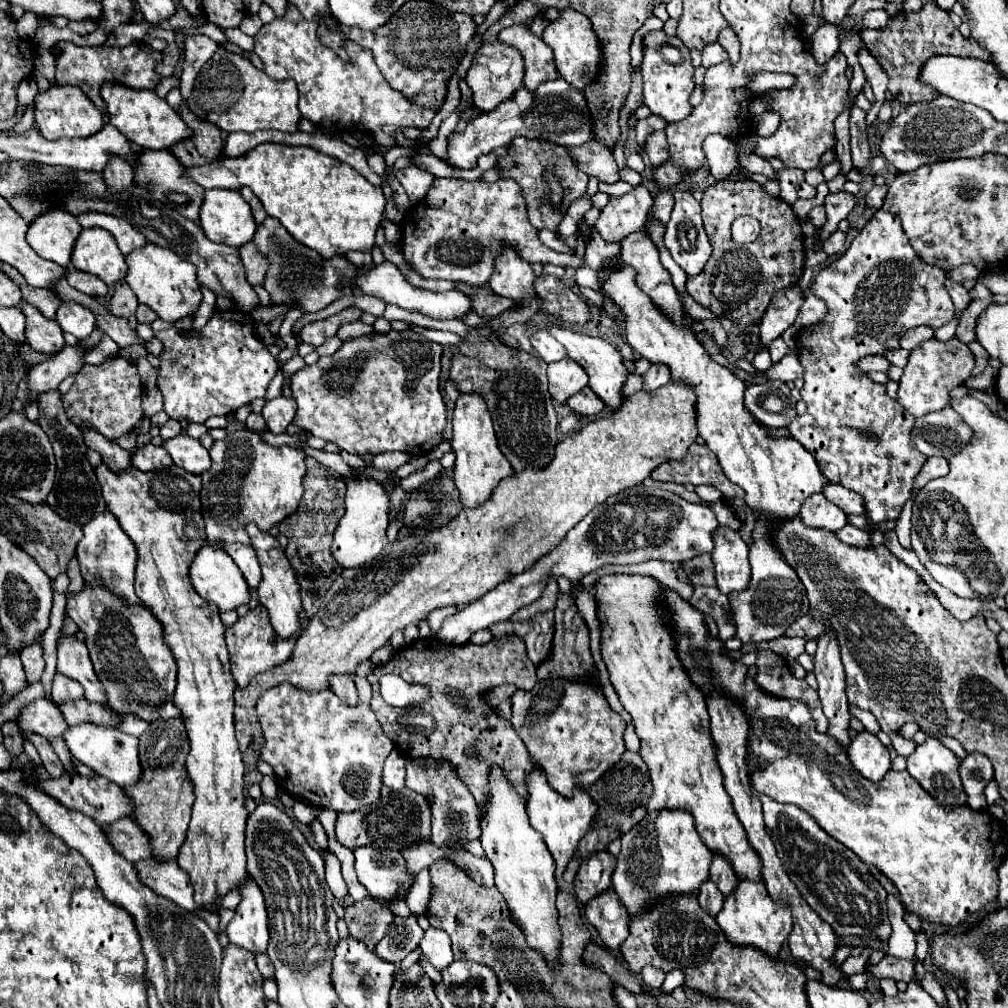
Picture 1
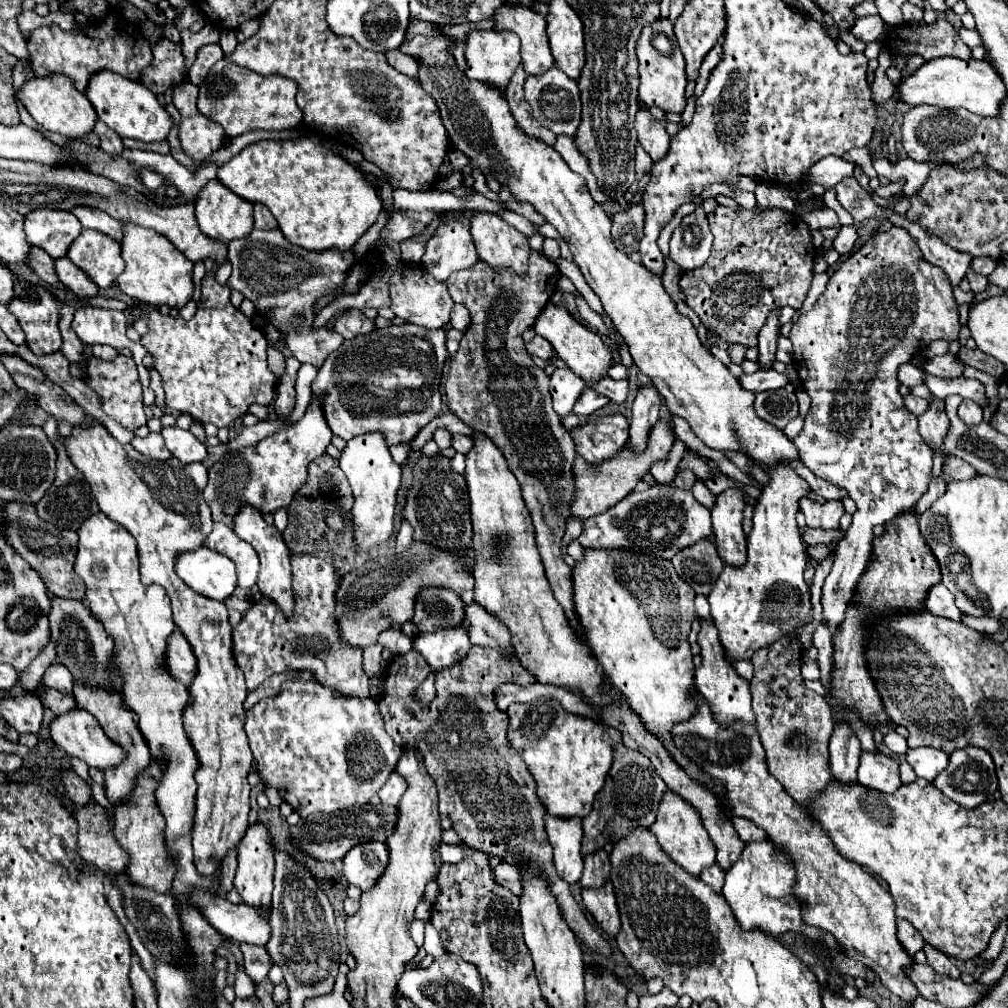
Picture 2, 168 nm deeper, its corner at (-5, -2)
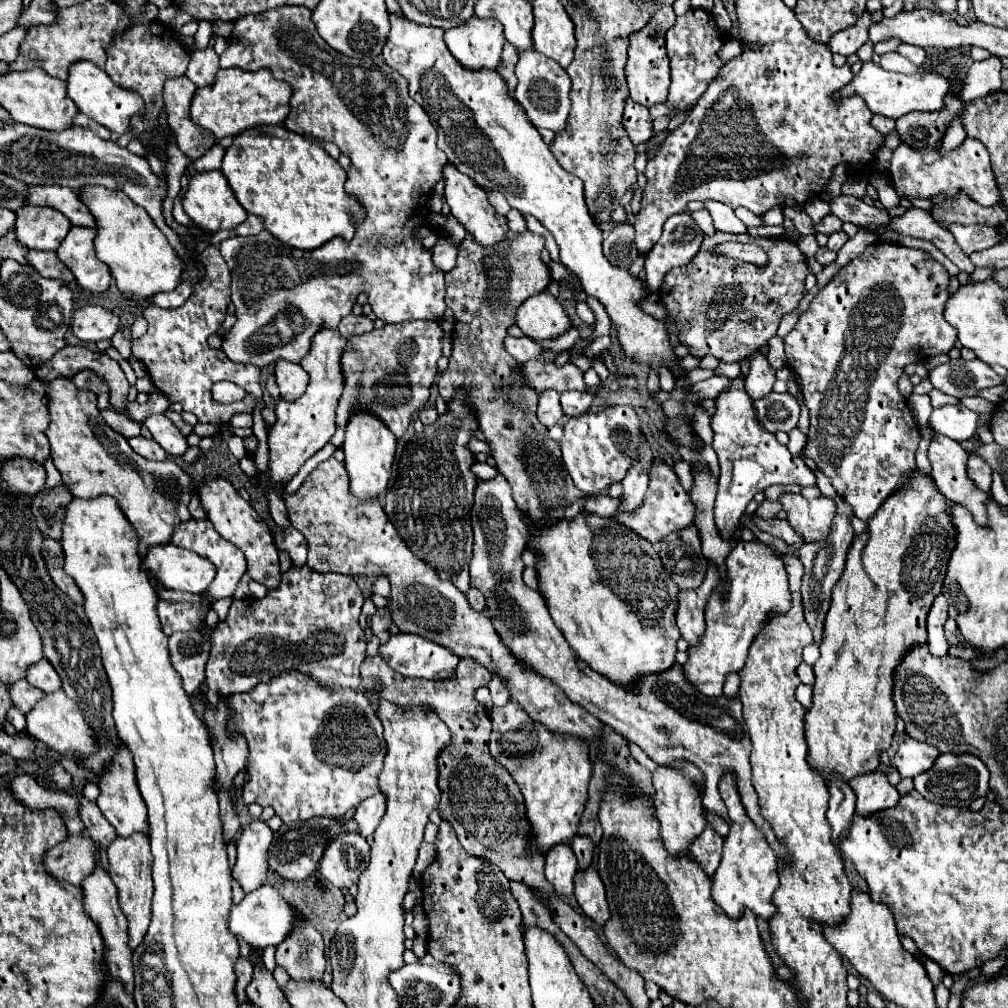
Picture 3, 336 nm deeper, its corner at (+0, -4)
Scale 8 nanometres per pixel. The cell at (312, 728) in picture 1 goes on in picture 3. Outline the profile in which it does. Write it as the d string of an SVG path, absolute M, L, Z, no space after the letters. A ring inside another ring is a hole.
M291 669L267 683L257 685L249 693L231 695L229 703L235 709L235 721L229 723L229 729L243 731L251 749L247 761L249 779L243 785L241 795L247 805L271 805L283 823L291 823L307 821L315 815L345 815L349 809L379 791L379 773L387 755L387 741L375 707L361 691L329 689Z

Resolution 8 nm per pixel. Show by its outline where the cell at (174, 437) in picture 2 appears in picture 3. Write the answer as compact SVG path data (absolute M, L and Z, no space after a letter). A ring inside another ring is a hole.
M151 415L145 419L145 427L151 431L153 439L169 453L175 457L181 457L189 445L185 435L181 435L181 431L165 417L165 415Z

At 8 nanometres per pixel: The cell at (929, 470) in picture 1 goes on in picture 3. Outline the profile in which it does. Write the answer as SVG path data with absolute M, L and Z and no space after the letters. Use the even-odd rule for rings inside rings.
M971 455L971 459L967 461L967 475L977 485L977 489L981 489L985 493L991 489L991 469L987 465L983 465L981 457Z

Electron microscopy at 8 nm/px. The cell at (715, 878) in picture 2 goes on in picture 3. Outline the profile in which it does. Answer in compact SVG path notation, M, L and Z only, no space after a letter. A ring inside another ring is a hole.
M707 827L697 837L697 841L693 841L693 845L689 847L689 853L703 867L703 871L711 877L719 865L721 849L723 849L723 837L717 835L711 827Z

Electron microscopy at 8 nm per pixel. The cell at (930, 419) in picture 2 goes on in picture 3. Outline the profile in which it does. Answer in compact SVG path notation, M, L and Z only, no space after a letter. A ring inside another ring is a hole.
M937 431L931 433L931 443L929 443L929 461L931 461L931 475L933 475L933 481L937 485L937 489L953 503L961 503L965 505L977 523L985 523L985 501L987 501L987 493L981 493L981 489L975 489L973 481L967 477L967 465L965 461L969 459L969 455L965 453L965 449L955 441L955 439L949 439L947 435L941 435Z

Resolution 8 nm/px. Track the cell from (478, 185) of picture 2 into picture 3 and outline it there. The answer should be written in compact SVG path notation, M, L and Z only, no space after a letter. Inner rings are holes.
M511 209L507 213L507 221L509 221L509 229L515 231L515 233L525 233L527 231L527 221L521 213L517 213L515 209Z

